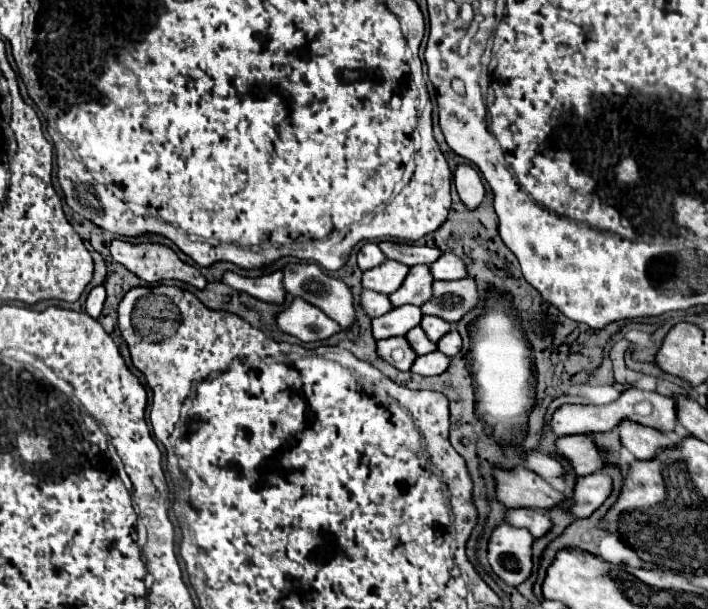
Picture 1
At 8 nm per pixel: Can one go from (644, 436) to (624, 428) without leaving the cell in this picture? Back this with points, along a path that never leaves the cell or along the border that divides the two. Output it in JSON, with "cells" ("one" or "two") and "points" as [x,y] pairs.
{"cells":"one","points":[[634,433]]}

